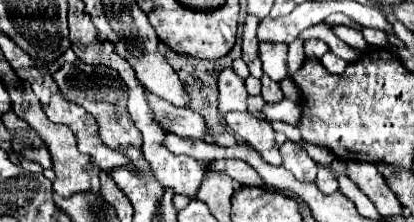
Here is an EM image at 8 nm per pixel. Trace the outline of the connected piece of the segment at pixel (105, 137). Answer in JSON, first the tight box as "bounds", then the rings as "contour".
{"bounds":[53,59,141,149],"contour":[[[77,59],[77,63],[65,63],[59,71],[53,73],[53,81],[59,85],[61,93],[75,105],[81,105],[83,109],[87,109],[99,127],[99,137],[101,141],[111,147],[117,149],[121,147],[129,147],[129,145],[141,145],[141,135],[139,129],[135,127],[135,123],[129,117],[127,111],[127,87],[123,85],[123,79],[119,73],[115,73],[113,69],[105,67],[105,65],[87,65],[81,59]]]}

